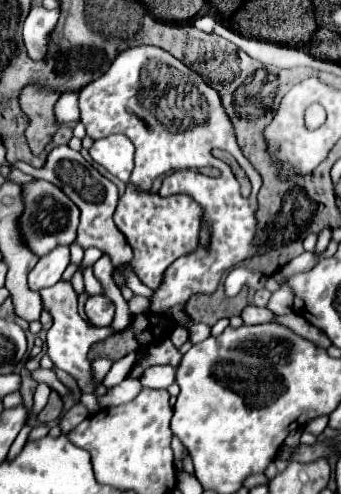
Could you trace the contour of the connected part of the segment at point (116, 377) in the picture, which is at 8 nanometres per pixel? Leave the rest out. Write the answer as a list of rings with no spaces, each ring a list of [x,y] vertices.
[[[136,350],[134,354],[126,354],[124,358],[120,358],[118,362],[114,362],[114,366],[112,366],[112,370],[108,372],[108,376],[104,378],[104,386],[106,388],[112,388],[112,386],[116,386],[116,384],[120,384],[124,378],[126,378],[126,374],[128,374],[128,370],[130,370],[130,366],[134,366],[134,360],[136,360],[136,356],[138,356],[140,352]]]

